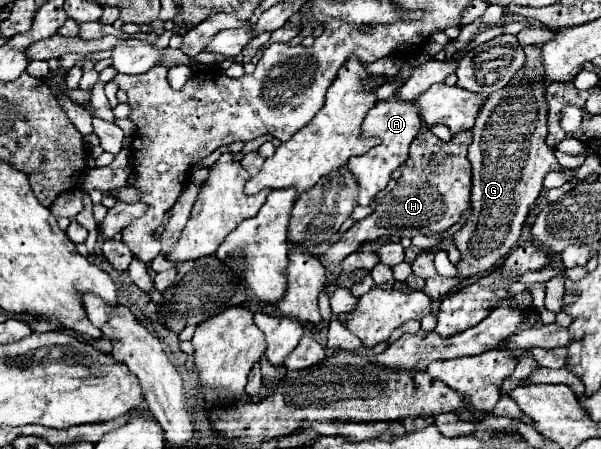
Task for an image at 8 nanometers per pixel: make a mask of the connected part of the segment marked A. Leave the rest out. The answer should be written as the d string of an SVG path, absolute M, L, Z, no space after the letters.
M395 98L377 102L365 116L361 126L361 136L375 136L379 138L379 144L373 146L369 152L355 156L347 162L347 170L355 176L359 192L357 192L357 204L369 206L373 198L387 186L391 172L399 168L399 164L409 154L409 144L415 140L417 132L421 128L421 120L417 120L417 108L413 108L413 102L401 102Z

